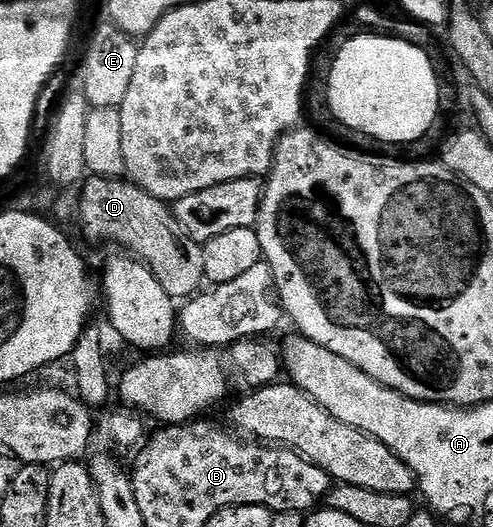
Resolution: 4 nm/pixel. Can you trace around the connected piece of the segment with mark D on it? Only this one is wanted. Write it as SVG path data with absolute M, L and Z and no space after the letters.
M90 177L81 184L80 191L82 193L77 196L76 222L92 242L107 239L110 243L119 243L122 246L119 248L141 259L152 269L164 293L168 293L168 297L175 301L185 301L203 290L206 279L203 244L184 233L176 221L171 204L152 197L125 178Z

